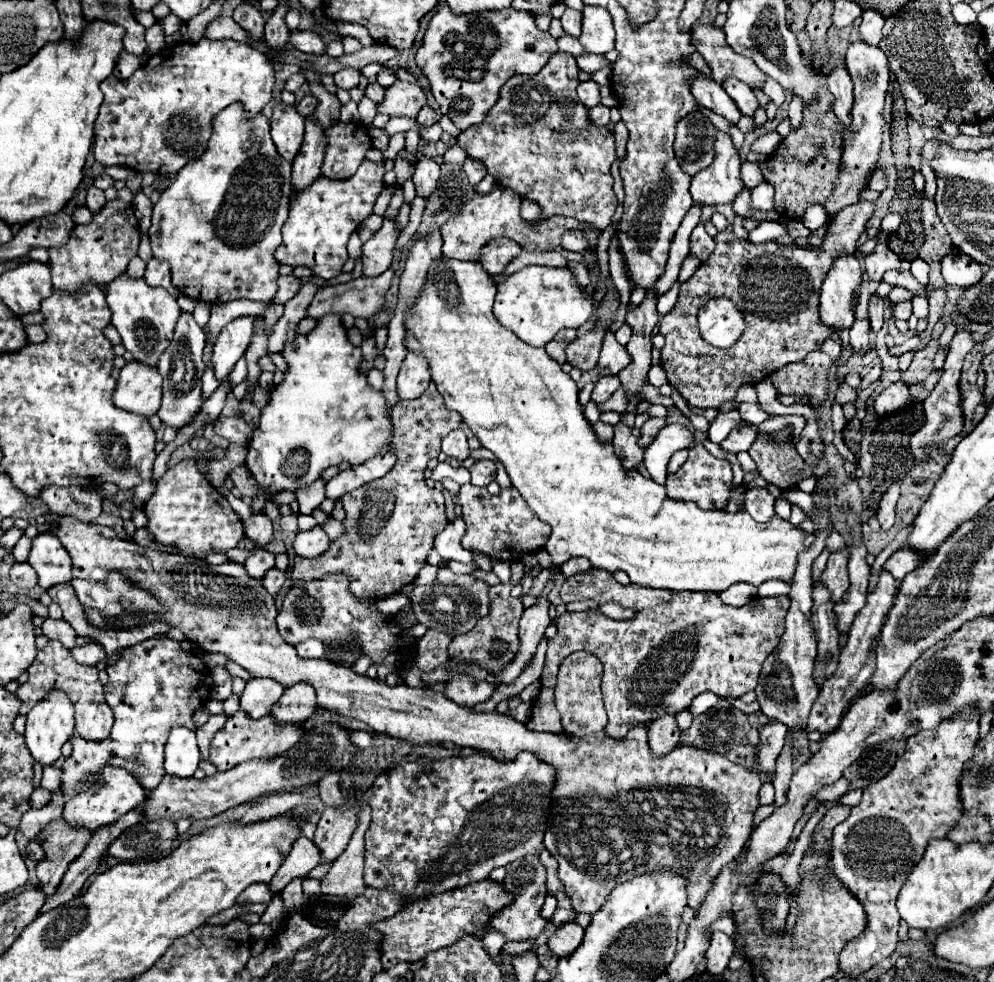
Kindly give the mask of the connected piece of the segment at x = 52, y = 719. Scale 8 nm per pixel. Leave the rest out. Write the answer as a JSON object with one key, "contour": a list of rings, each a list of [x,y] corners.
{"contour":[[[54,688],[52,692],[48,692],[42,700],[38,700],[32,710],[28,712],[28,722],[26,722],[26,732],[24,732],[24,738],[26,738],[26,744],[28,744],[28,750],[30,754],[34,756],[36,762],[40,762],[42,766],[46,764],[52,764],[60,758],[60,748],[62,744],[72,736],[74,732],[74,704],[72,700],[58,688]]]}

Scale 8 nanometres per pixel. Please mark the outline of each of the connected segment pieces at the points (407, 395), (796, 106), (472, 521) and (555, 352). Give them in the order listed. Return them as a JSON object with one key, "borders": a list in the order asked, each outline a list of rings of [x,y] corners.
{"borders":[[[[408,352],[408,356],[402,362],[400,374],[398,374],[398,396],[400,400],[412,400],[418,398],[430,382],[428,364],[424,364],[422,356],[416,356]]],[[[796,94],[792,96],[788,116],[790,116],[790,126],[792,126],[792,128],[798,128],[800,120],[802,120],[802,98],[800,98],[800,96],[796,96]]],[[[464,484],[458,494],[458,502],[462,506],[462,518],[466,522],[466,532],[462,536],[462,548],[470,550],[472,554],[484,554],[490,560],[504,560],[504,562],[520,562],[526,554],[534,554],[544,548],[548,540],[548,526],[524,506],[520,494],[510,486],[502,488],[496,496],[490,494],[486,488]]],[[[575,329],[561,330],[546,346],[548,355],[560,365],[566,362],[565,348],[576,337]]]]}

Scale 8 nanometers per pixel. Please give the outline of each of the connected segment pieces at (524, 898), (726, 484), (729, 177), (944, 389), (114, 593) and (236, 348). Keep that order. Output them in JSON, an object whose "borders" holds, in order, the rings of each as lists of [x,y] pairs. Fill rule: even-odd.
{"borders":[[[[538,858],[516,860],[508,864],[506,870],[508,872],[506,872],[504,884],[506,884],[506,890],[514,894],[514,902],[508,908],[504,908],[504,912],[498,912],[490,920],[490,930],[504,934],[506,942],[526,942],[526,940],[536,938],[546,926],[546,920],[540,916],[540,910],[546,898],[546,872]],[[512,886],[522,886],[522,888],[512,888]]],[[[696,444],[688,450],[688,460],[680,466],[680,470],[674,474],[668,474],[664,488],[666,488],[668,496],[674,500],[692,500],[702,510],[722,510],[722,508],[726,508],[728,494],[732,488],[730,462],[714,458],[702,444]]],[[[716,130],[714,140],[714,162],[698,172],[692,178],[690,194],[694,202],[700,204],[726,204],[736,198],[736,192],[740,192],[742,178],[740,178],[740,156],[734,148],[734,142],[730,134]]],[[[958,330],[950,342],[950,350],[948,350],[948,358],[944,364],[944,374],[938,380],[936,388],[930,392],[930,396],[924,400],[924,414],[926,414],[926,424],[912,434],[912,454],[916,460],[924,460],[926,458],[926,446],[928,444],[938,444],[944,442],[950,436],[956,436],[962,432],[964,426],[964,418],[962,418],[962,410],[958,406],[960,396],[958,396],[958,378],[962,372],[962,360],[964,356],[972,350],[972,334],[968,330]]],[[[120,574],[108,576],[104,584],[76,578],[72,578],[70,584],[76,590],[76,596],[82,606],[98,608],[106,618],[118,616],[124,610],[160,612],[160,602],[152,594],[138,588],[136,584],[122,580]]],[[[242,316],[234,322],[230,322],[218,336],[218,342],[214,346],[214,374],[218,380],[226,380],[232,372],[236,360],[246,352],[252,338],[252,318]]]]}

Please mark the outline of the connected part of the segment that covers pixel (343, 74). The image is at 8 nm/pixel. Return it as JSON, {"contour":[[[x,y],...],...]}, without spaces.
{"contour":[[[344,68],[344,70],[340,70],[340,72],[334,74],[334,84],[336,84],[336,88],[350,90],[350,88],[358,86],[358,78],[360,78],[360,72],[358,70]]]}

